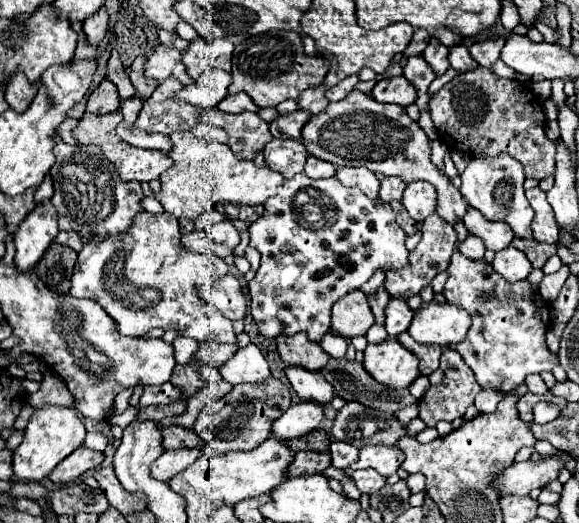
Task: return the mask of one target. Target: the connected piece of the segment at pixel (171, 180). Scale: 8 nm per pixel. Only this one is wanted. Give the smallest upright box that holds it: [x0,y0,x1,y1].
[156,131,284,221]

